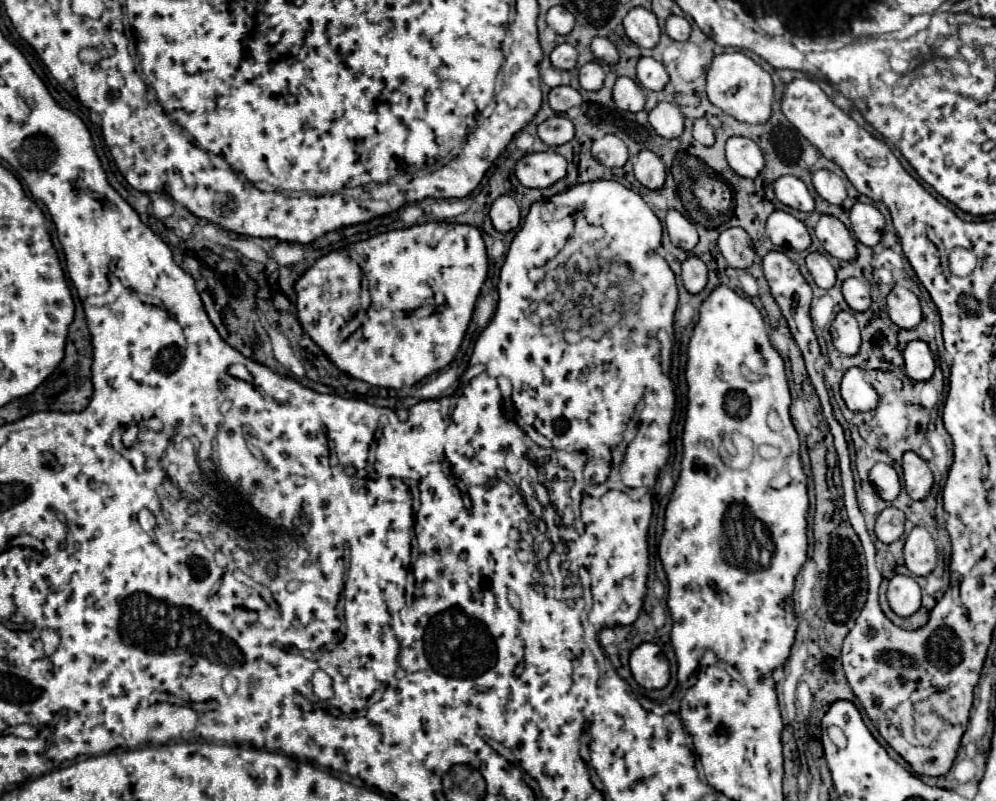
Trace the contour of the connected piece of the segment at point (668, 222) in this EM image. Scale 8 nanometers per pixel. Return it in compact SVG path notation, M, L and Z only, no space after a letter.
M669 209L667 219L665 219L665 227L669 231L669 237L671 237L673 245L677 245L685 251L691 251L697 245L695 225L689 219L685 219L677 209Z

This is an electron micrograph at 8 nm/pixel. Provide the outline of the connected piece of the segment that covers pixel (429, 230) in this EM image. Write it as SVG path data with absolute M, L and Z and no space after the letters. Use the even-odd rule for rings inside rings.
M429 221L407 229L393 229L373 235L365 241L319 257L313 267L309 267L295 281L293 289L297 295L297 319L301 329L319 345L319 349L335 363L339 371L375 387L399 389L403 385L415 385L453 361L471 321L481 285L487 277L487 253L477 227L449 223L439 241L435 241L435 229L439 229L439 223ZM361 273L369 283L371 303L361 327L357 327L349 337L341 339L343 327L359 311L355 309L355 297L359 297L361 291Z

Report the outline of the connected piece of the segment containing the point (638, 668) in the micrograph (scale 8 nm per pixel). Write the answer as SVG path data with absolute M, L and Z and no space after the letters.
M641 643L633 649L629 667L635 681L645 689L663 689L669 681L669 661L655 643Z

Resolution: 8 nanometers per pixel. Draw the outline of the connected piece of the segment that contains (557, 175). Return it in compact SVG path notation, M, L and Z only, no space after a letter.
M541 151L541 153L529 153L521 157L515 165L515 177L525 187L549 187L555 181L565 177L567 161L563 155L553 151Z

